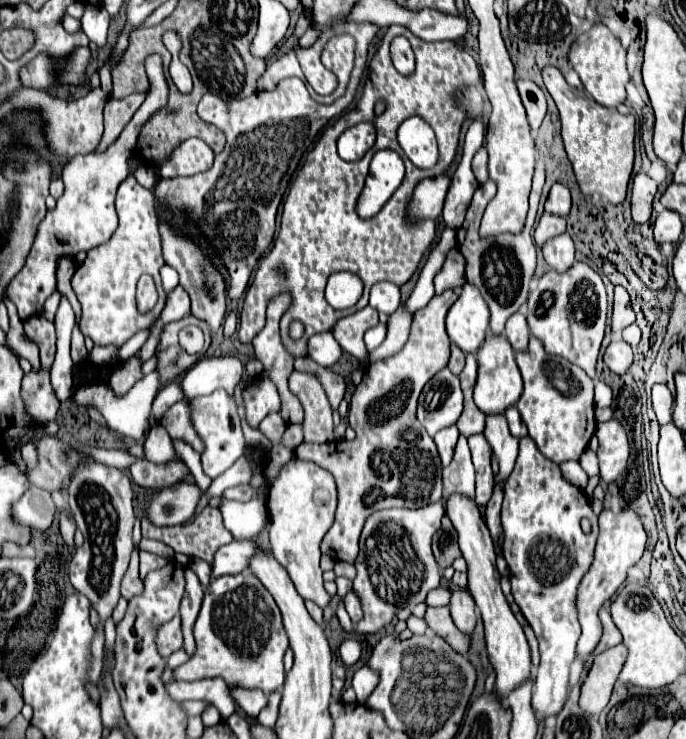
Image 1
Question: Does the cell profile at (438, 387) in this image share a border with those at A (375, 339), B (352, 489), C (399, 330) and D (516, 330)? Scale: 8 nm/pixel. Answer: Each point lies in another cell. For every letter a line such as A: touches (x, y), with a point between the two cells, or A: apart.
A: apart
B: touches (429, 380)
C: apart
D: apart

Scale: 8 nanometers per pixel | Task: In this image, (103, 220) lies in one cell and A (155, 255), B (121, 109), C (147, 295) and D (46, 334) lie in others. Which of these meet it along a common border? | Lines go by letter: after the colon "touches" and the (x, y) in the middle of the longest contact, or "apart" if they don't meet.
A: touches (116, 214)
B: touches (124, 127)
C: apart
D: touches (32, 315)

